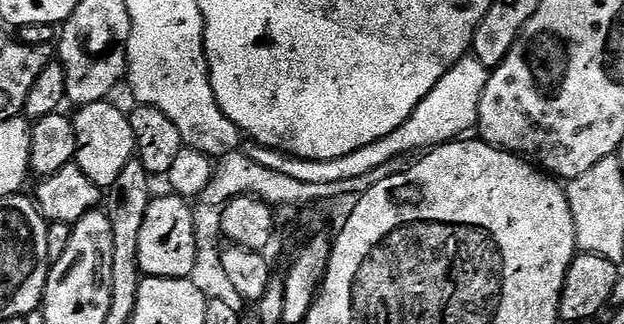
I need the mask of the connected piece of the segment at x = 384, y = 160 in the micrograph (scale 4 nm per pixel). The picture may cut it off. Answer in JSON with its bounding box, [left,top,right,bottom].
[245,55,489,182]

